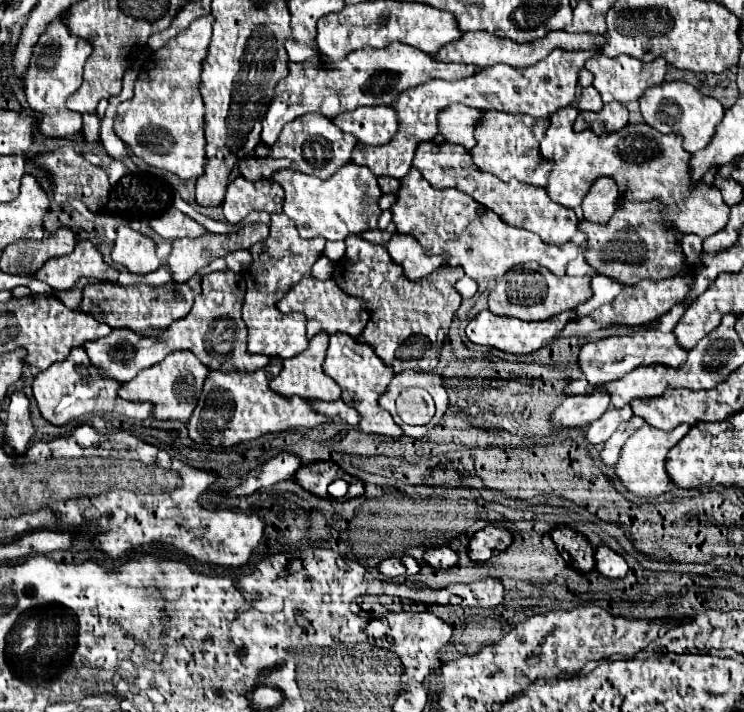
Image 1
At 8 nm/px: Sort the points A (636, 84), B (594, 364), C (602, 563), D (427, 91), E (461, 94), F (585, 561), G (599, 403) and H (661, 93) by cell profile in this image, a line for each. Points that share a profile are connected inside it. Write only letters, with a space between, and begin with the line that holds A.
A
B
C
D E
F
G
H

